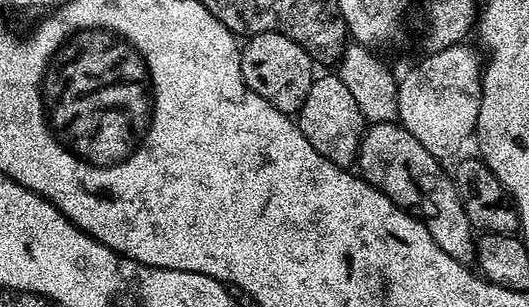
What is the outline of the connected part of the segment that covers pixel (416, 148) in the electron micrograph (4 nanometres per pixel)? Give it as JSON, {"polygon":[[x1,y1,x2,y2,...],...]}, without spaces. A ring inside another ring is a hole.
{"polygon":[[398,122,373,123,363,132,357,160,358,174,366,183,385,192,398,207,413,213,453,261,471,265,477,259,477,231,465,213,465,205,461,205,454,178,443,172,443,166]]}

